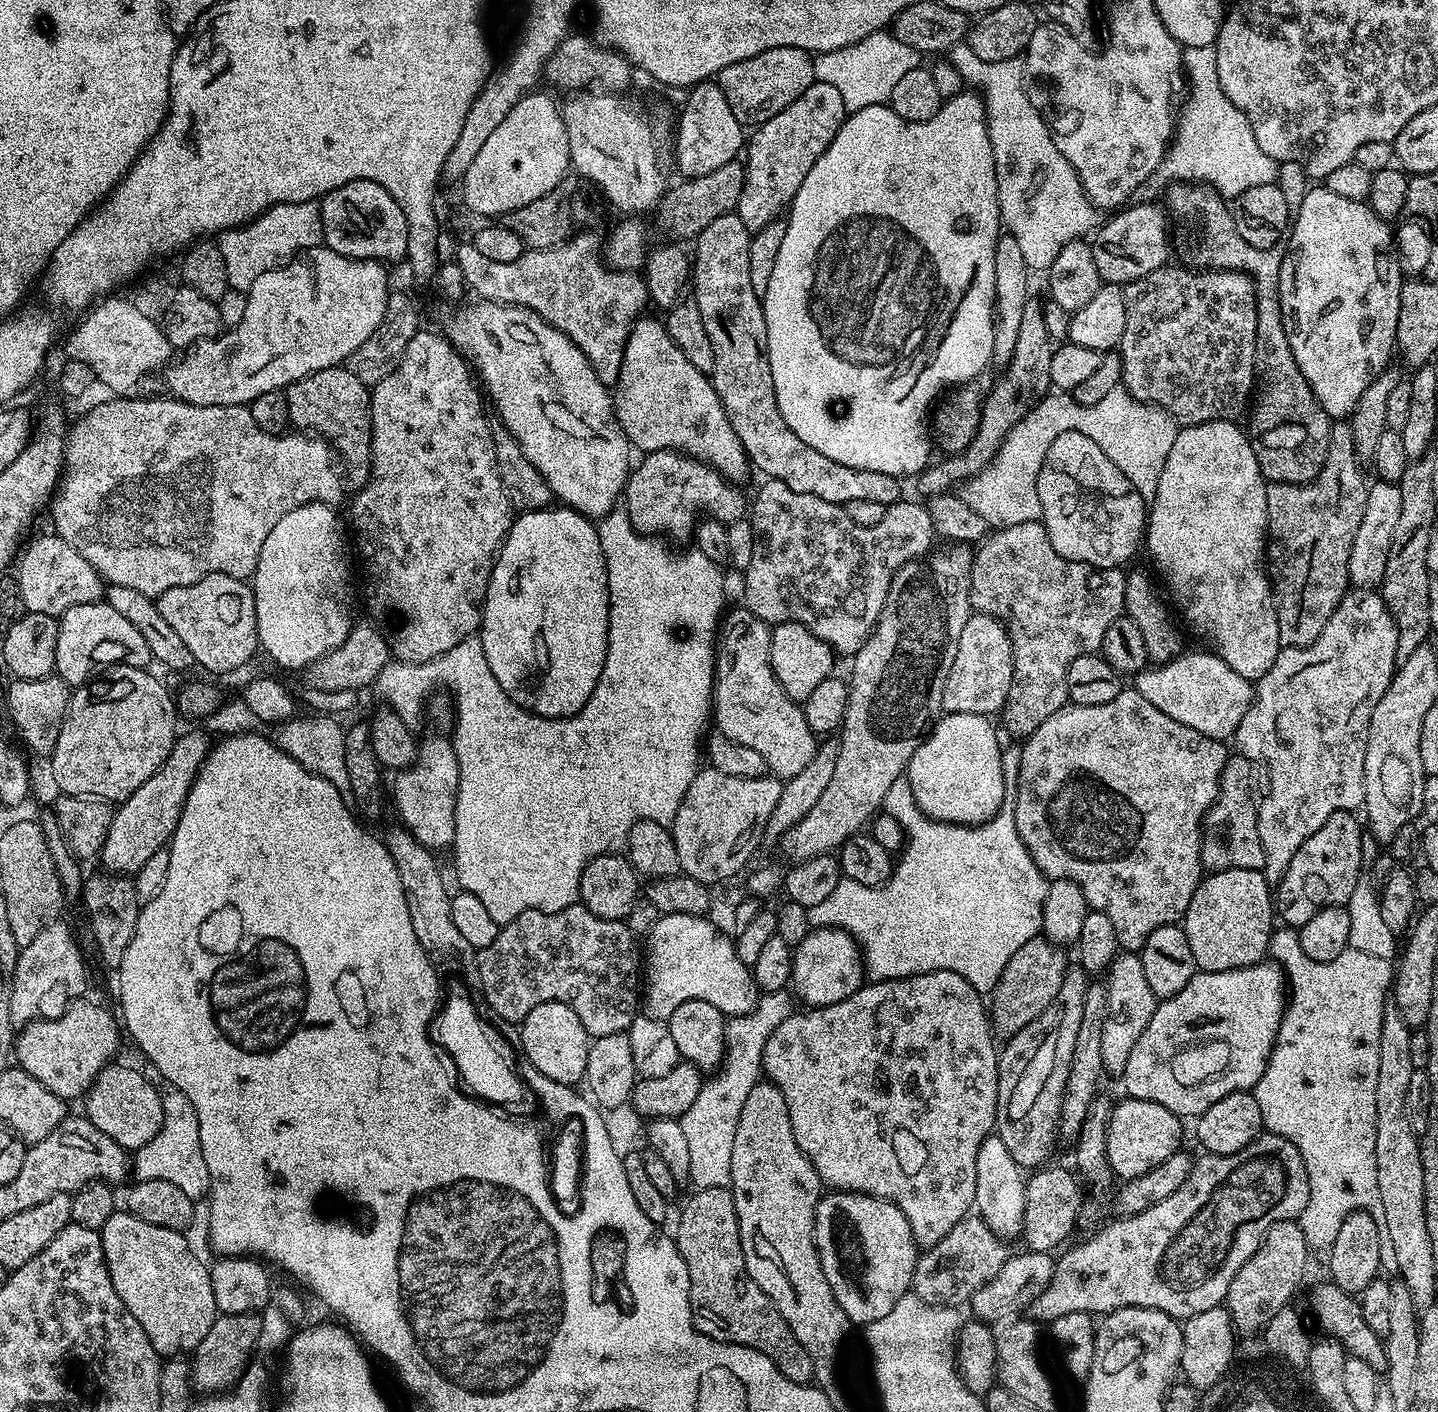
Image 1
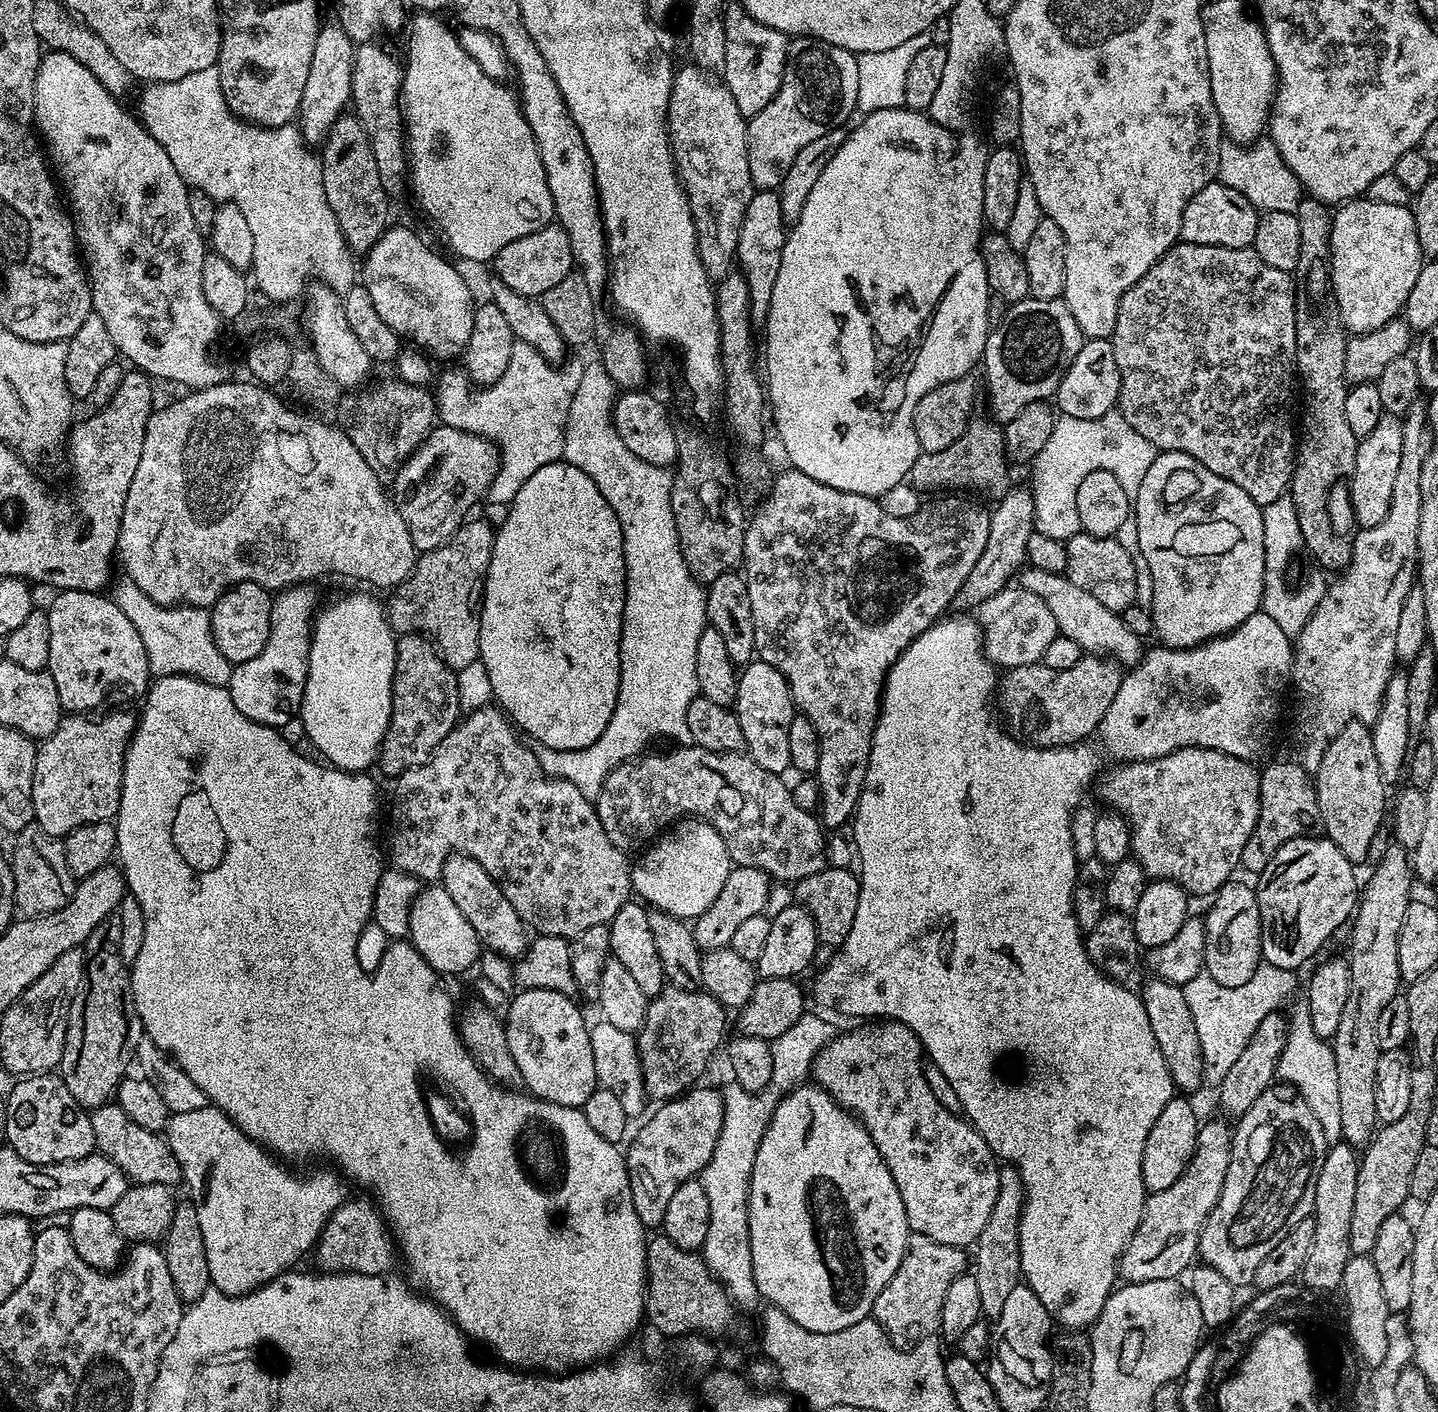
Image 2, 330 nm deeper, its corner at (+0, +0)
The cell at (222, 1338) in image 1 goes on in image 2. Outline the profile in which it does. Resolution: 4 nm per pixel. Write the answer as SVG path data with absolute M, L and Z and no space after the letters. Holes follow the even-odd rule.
M348 1198L322 1226L320 1237L316 1239L315 1256L315 1267L321 1272L357 1272L382 1276L393 1271L392 1263L395 1260L397 1263L398 1249L375 1203L371 1199Z

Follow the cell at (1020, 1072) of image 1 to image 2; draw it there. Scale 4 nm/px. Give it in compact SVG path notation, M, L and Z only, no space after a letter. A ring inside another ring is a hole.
M1011 1166L1001 1167L1000 1189L998 1198L994 1198L994 1210L990 1210L990 1219L977 1238L976 1269L974 1275L978 1282L978 1299L982 1302L982 1313L985 1317L995 1318L1002 1314L1002 1305L1022 1282L1020 1274L1020 1215L1024 1209L1024 1187L1020 1173Z

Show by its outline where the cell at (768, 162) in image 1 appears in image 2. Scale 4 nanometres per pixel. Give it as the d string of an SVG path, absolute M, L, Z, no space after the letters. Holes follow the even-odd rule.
M813 36L789 39L788 67L778 94L774 94L770 106L758 110L758 114L748 120L748 161L753 189L779 189L782 178L786 178L786 170L790 170L790 162L798 158L802 146L847 125L852 112L857 111L856 58L857 53L815 40Z

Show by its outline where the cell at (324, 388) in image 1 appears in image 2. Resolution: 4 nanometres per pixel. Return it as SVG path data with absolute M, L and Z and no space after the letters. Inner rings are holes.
M443 426L433 427L427 439L412 449L411 456L396 469L391 477L393 480L392 488L390 484L390 499L396 505L398 514L402 514L406 526L412 531L412 541L417 553L423 554L435 548L441 548L458 531L471 513L468 511L487 493L491 480L499 468L499 462L500 451L490 441L460 429Z

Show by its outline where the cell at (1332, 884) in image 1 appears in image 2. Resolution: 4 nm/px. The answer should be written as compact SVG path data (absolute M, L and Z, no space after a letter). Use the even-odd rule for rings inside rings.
M1305 834L1286 842L1270 858L1266 870L1259 873L1260 884L1255 885L1258 906L1260 907L1260 921L1262 922L1262 942L1260 954L1263 963L1279 968L1300 970L1300 967L1339 930L1349 923L1355 913L1358 903L1357 869L1334 846L1334 842L1327 835Z

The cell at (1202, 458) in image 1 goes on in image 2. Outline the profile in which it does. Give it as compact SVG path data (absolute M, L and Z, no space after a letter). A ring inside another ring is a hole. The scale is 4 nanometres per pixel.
M1160 452L1154 458L1154 462L1150 462L1150 470L1146 470L1146 478L1142 478L1142 486L1138 486L1138 494L1134 497L1134 524L1136 520L1136 528L1134 534L1138 538L1138 546L1142 558L1146 558L1146 566L1150 566L1150 578L1154 578L1154 598L1152 599L1152 617L1154 618L1154 626L1156 627L1155 635L1161 636L1163 643L1170 648L1193 648L1195 644L1202 644L1206 640L1214 640L1218 636L1224 636L1228 632L1233 632L1242 622L1246 622L1246 618L1250 618L1250 614L1261 611L1262 601L1264 599L1264 513L1261 505L1254 502L1254 498L1250 498L1250 494L1246 494L1246 490L1242 490L1242 486L1234 486L1234 482L1230 482L1226 478L1222 478L1218 474L1214 474L1214 470L1206 470L1206 466L1202 466L1202 462L1198 462L1194 458L1190 458L1190 454L1182 454L1181 452Z

